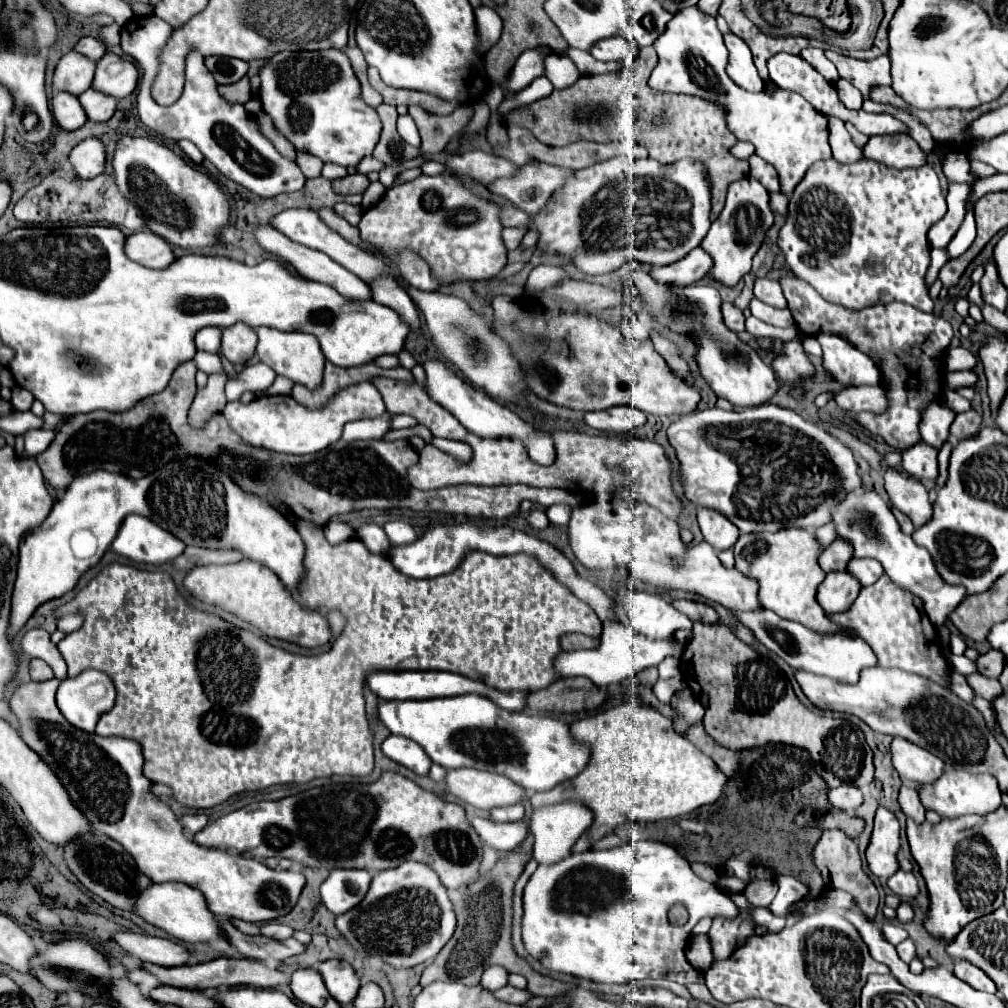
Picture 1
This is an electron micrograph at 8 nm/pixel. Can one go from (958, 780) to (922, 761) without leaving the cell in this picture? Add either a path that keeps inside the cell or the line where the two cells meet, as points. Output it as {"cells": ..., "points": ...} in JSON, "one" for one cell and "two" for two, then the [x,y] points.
{"cells":"two","points":[[926,783],[936,781],[936,779],[940,775],[942,775],[945,766]]}

